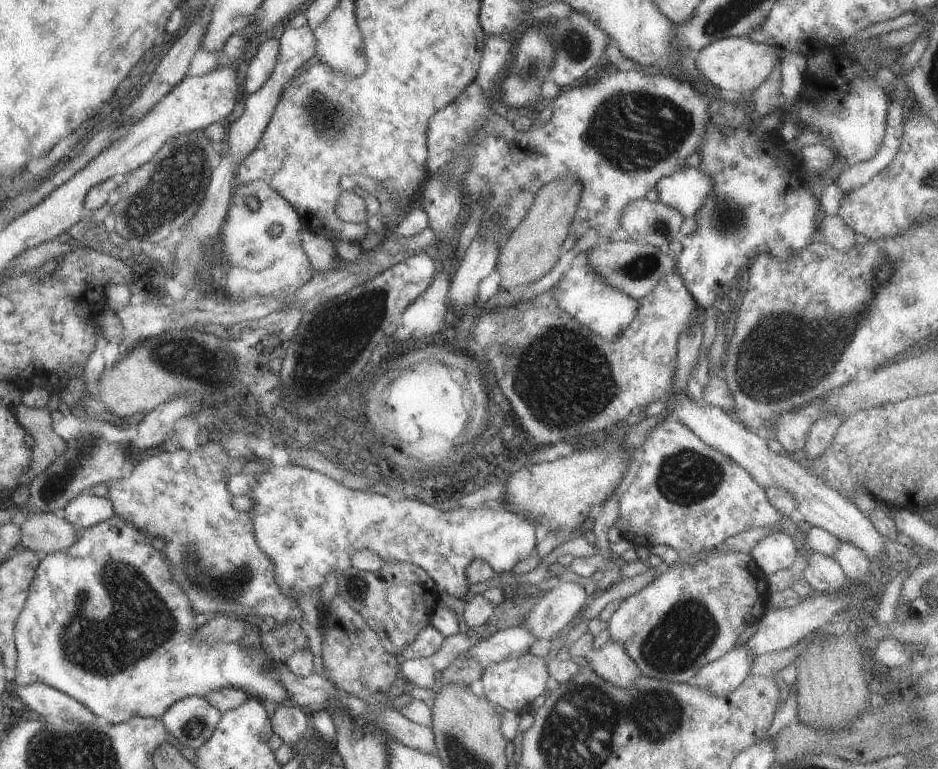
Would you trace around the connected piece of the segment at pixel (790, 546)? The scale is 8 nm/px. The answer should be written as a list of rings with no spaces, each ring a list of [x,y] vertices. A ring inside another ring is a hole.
[[[769,533],[764,539],[757,542],[748,552],[752,561],[767,576],[775,571],[796,565],[798,546],[785,533]]]

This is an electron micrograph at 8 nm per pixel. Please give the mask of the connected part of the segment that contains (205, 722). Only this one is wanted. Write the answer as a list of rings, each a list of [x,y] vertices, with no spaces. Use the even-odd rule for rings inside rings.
[[[189,695],[171,704],[159,719],[163,723],[164,730],[176,740],[179,750],[185,747],[195,750],[204,742],[207,742],[210,734],[215,730],[217,721],[220,719],[220,714],[203,697]]]

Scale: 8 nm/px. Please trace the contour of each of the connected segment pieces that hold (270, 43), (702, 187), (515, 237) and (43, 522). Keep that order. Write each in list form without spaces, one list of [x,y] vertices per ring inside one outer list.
[[[275,37],[268,38],[258,45],[257,51],[245,68],[243,92],[250,95],[269,78],[278,57],[278,48],[278,39]]]
[[[681,167],[654,184],[657,201],[680,212],[683,218],[700,209],[711,186],[710,177],[697,168]]]
[[[556,179],[540,186],[531,206],[500,246],[494,270],[499,275],[498,287],[501,291],[532,284],[557,262],[561,256],[561,244],[568,235],[579,193],[580,183],[572,179]]]
[[[29,513],[20,526],[19,549],[34,552],[41,559],[46,554],[69,548],[78,539],[78,530],[65,519],[53,515]]]

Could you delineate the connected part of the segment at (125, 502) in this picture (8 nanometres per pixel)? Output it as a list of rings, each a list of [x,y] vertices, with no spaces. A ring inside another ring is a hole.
[[[217,438],[209,441],[203,446],[197,445],[193,452],[187,449],[157,451],[151,457],[135,462],[128,478],[107,482],[107,496],[114,515],[137,530],[163,540],[161,552],[168,564],[171,580],[185,594],[194,613],[226,613],[255,622],[271,616],[275,624],[298,622],[301,611],[295,600],[283,593],[274,581],[273,565],[256,543],[248,512],[237,511],[231,506],[233,496],[225,486],[225,478],[229,475],[223,474],[229,457],[224,454]]]

